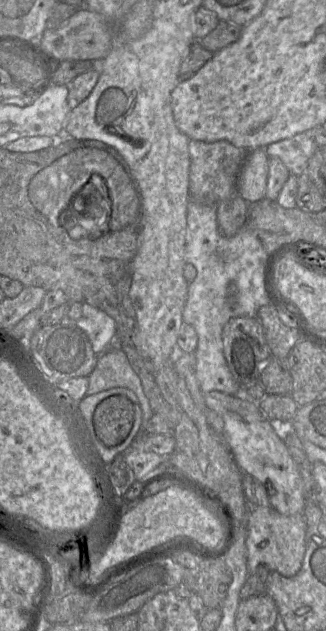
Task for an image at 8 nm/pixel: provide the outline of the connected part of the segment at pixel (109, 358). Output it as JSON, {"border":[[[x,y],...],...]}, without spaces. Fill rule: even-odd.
{"border":[[[114,347],[97,357],[96,367],[88,376],[89,385],[86,394],[93,395],[116,387],[133,391],[138,397],[143,414],[139,437],[145,437],[146,424],[154,413],[143,391],[141,380],[126,354],[119,347]]]}

